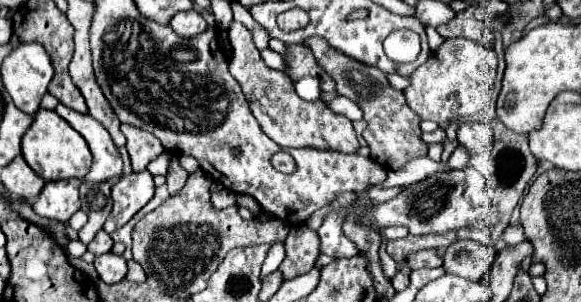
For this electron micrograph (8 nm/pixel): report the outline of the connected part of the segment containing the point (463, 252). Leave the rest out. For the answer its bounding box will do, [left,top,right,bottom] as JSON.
[444,241,496,281]

